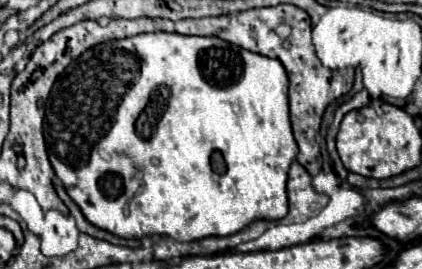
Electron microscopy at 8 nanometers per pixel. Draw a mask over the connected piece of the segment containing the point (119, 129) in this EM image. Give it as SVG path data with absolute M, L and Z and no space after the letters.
M140 33L126 39L114 39L90 47L74 59L56 79L46 101L44 137L50 163L64 183L68 195L82 209L84 217L124 239L142 239L146 235L168 235L172 239L202 239L210 235L232 235L256 219L282 219L288 213L286 181L288 169L298 155L298 145L292 135L288 115L288 75L278 59L270 59L242 47L232 47L220 37L198 37L180 33Z

